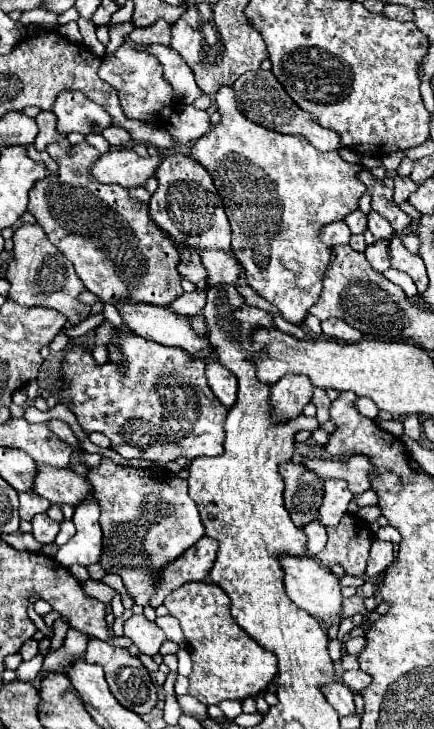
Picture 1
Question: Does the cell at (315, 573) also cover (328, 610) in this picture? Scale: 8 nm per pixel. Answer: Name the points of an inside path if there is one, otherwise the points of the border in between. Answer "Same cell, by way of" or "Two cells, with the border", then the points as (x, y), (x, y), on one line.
Same cell, by way of (325, 591)

